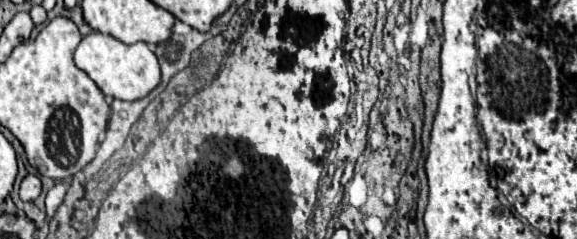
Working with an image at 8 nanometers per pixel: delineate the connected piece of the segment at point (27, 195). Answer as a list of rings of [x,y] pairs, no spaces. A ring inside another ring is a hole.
[[[27,175],[21,181],[21,189],[19,189],[21,201],[35,201],[39,193],[41,193],[41,179],[37,175]]]

